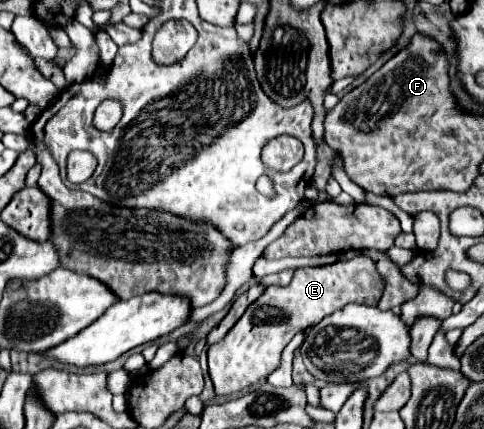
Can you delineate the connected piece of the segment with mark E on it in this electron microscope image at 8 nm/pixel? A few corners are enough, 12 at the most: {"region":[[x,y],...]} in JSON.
{"region":[[369,257],[295,269],[209,345],[215,395],[267,379],[299,329],[375,305]]}

